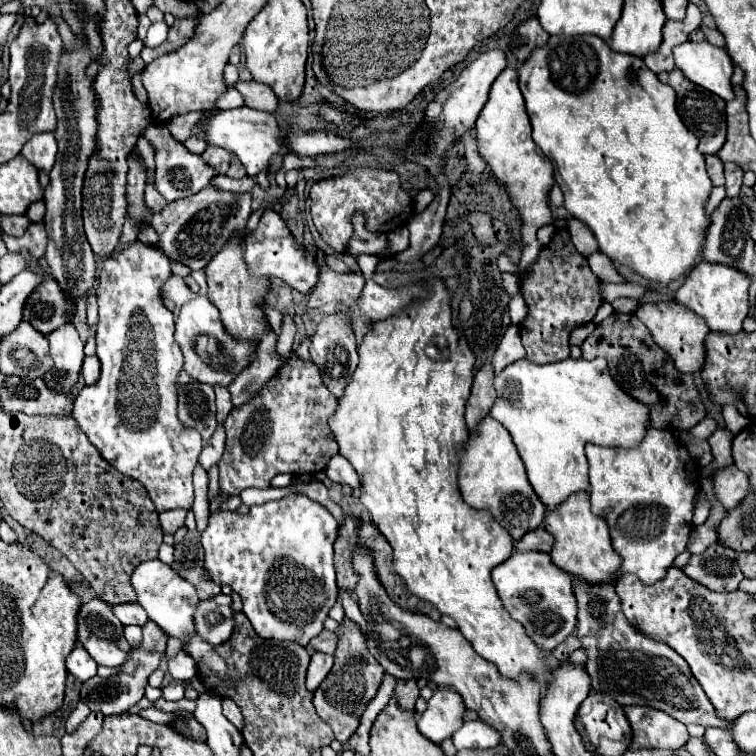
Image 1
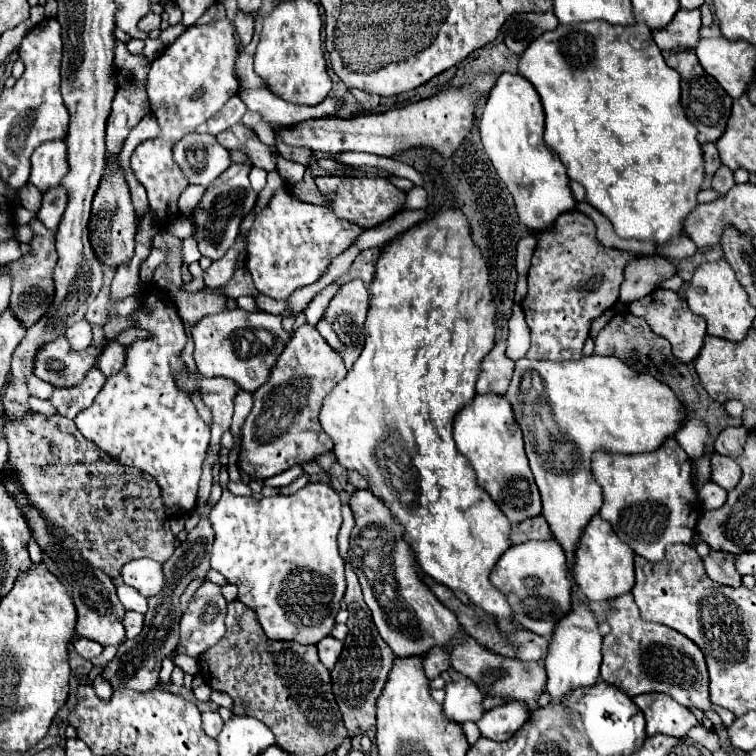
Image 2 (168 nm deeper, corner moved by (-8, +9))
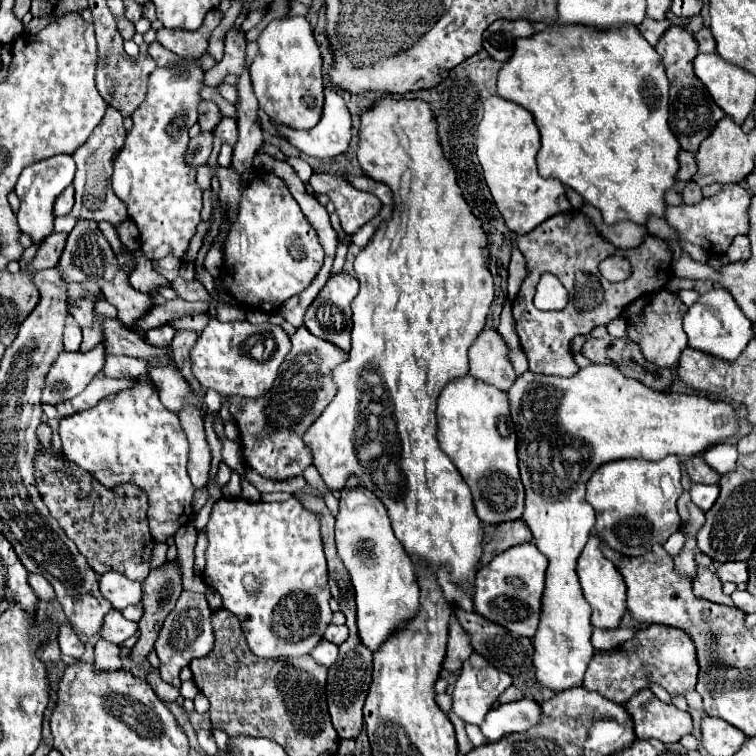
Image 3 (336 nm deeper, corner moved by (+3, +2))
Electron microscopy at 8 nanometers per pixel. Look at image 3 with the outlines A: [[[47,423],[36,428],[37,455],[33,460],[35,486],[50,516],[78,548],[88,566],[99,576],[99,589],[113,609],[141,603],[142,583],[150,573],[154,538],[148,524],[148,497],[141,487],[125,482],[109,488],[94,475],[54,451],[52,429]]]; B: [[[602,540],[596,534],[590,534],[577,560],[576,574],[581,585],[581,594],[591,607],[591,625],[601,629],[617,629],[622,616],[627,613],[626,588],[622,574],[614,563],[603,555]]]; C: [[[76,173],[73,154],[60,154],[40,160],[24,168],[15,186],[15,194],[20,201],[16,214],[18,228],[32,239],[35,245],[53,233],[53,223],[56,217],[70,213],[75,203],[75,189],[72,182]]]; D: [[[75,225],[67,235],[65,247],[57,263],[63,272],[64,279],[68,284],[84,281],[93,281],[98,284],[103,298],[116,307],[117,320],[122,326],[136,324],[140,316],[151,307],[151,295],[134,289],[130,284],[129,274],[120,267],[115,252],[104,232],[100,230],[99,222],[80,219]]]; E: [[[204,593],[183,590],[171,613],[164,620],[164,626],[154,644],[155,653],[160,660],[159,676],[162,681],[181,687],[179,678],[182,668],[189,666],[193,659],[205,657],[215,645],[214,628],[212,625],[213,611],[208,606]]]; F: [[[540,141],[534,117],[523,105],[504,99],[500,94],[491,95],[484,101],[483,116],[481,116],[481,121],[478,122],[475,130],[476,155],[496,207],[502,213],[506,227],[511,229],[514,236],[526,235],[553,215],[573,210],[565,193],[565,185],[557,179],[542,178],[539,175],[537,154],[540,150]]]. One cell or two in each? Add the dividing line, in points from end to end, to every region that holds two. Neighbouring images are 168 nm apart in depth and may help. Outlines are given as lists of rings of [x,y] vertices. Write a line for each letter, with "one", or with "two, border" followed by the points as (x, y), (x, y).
A: two, border (99, 576), (108, 570), (117, 570), (141, 583)
B: one
C: two, border (70, 185), (53, 201), (52, 214), (54, 218)
D: one
E: one
F: one

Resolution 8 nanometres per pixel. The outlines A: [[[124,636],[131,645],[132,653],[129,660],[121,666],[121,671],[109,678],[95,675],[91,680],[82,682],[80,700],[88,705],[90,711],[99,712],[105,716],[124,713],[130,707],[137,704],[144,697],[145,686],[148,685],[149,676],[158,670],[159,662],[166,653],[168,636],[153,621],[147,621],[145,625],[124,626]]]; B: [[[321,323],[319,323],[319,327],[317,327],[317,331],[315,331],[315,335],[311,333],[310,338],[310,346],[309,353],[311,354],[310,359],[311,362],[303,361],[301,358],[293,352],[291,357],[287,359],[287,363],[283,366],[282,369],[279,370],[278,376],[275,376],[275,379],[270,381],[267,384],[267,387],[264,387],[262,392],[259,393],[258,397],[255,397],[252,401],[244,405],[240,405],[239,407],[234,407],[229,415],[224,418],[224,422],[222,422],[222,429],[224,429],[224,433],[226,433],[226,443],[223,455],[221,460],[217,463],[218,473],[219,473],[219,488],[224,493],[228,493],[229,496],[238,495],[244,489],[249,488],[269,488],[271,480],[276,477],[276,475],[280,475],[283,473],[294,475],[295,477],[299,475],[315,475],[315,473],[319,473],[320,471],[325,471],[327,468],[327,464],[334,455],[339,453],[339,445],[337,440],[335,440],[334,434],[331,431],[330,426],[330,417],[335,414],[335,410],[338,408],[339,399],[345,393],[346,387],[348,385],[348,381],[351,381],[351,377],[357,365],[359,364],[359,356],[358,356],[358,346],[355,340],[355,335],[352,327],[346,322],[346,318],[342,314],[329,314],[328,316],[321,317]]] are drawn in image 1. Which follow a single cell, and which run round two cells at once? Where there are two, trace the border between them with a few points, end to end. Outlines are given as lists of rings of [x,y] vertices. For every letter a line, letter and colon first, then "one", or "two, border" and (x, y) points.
A: two, border (142, 626), (142, 640), (137, 647), (132, 648)
B: two, border (311, 360), (318, 370), (321, 381), (337, 400)

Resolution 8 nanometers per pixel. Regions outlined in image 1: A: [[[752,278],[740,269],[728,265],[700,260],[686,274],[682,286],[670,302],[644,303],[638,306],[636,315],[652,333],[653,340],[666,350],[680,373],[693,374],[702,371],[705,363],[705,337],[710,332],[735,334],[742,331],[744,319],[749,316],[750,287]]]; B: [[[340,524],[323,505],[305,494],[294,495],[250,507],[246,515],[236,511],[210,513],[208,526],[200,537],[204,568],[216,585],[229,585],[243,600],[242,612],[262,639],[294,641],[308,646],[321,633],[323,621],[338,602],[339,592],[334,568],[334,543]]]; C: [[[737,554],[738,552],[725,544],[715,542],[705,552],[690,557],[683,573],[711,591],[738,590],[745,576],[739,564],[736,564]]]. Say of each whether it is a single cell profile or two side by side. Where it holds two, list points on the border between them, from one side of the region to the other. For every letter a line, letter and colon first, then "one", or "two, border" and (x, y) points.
A: two, border (674, 299), (696, 312), (706, 322), (710, 331)
B: one
C: one

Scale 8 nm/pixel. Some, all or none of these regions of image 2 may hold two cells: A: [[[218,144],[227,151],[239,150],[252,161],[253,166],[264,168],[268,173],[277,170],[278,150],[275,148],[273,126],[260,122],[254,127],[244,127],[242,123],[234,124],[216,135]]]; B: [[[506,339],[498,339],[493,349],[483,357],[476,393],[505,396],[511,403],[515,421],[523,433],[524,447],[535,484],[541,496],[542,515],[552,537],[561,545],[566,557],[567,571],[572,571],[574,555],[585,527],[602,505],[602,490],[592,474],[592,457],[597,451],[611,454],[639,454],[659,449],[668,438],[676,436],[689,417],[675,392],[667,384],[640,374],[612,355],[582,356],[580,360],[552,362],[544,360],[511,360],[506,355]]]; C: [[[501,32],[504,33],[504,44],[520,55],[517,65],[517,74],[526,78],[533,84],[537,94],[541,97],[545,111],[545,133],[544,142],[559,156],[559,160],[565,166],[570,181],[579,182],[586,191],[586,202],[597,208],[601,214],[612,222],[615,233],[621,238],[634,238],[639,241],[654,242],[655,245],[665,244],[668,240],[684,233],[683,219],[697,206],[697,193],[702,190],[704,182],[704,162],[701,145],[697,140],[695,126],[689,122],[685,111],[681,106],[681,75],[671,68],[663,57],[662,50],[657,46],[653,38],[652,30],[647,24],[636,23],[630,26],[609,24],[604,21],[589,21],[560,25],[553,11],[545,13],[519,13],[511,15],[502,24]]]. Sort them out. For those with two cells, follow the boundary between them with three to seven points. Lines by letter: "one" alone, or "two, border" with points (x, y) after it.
A: two, border (253, 128), (254, 133), (264, 143), (274, 147)
B: two, border (515, 361), (511, 379), (504, 395)
C: two, border (559, 25), (544, 31), (519, 54)

